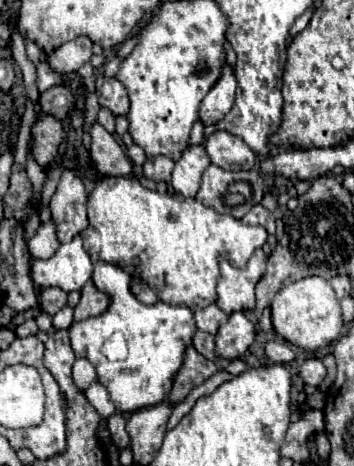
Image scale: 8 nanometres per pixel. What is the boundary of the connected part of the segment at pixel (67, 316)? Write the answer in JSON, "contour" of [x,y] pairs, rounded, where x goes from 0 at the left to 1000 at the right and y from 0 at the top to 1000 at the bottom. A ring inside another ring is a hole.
{"contour":[[[181,657],[158,678],[153,678],[153,704],[169,708],[169,704],[192,704],[203,695],[203,678],[209,678],[209,665],[198,657]]]}

